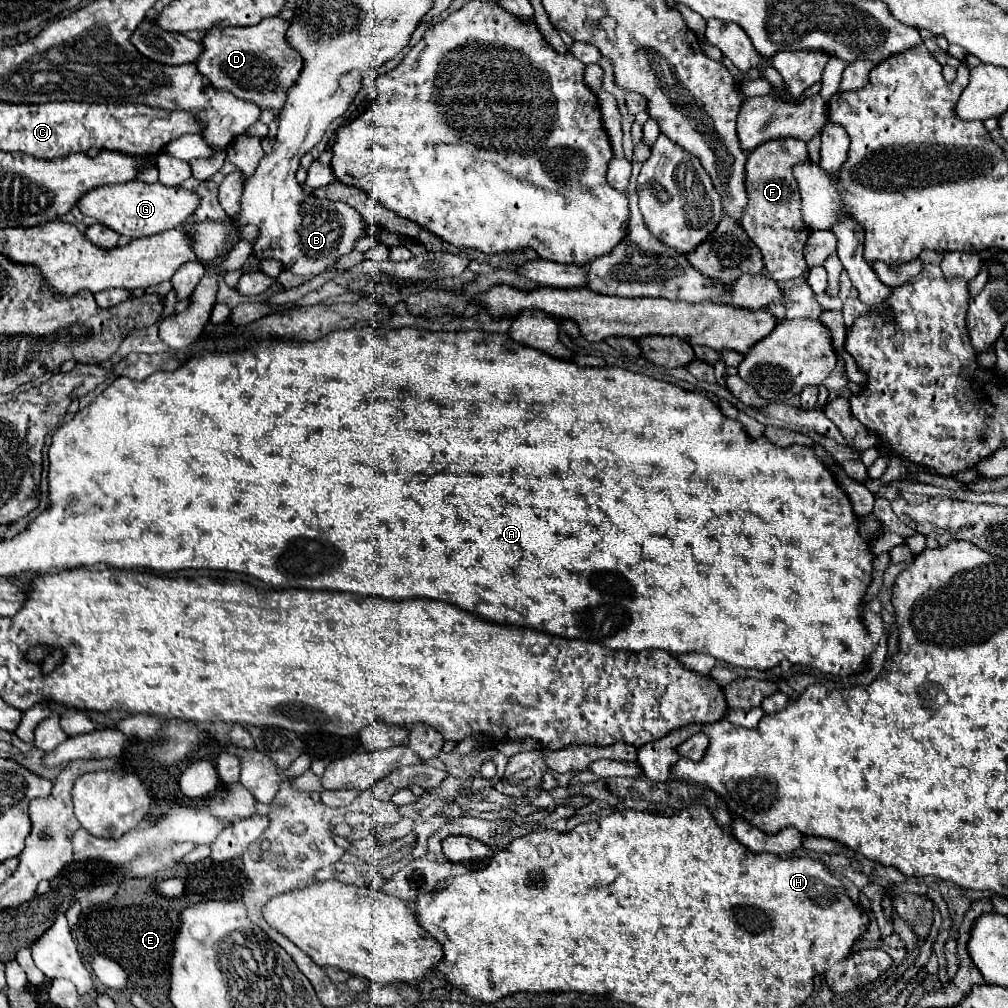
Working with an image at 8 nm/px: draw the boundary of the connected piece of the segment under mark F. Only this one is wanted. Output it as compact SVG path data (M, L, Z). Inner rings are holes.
M779 137L755 147L745 163L745 189L749 195L747 211L743 211L741 225L751 241L761 249L765 269L773 281L789 281L801 277L809 267L803 259L803 245L809 231L799 213L799 189L791 167L807 159L805 143L791 137Z

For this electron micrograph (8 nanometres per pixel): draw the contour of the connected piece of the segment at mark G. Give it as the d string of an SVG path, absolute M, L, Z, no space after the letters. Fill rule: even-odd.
M135 179L127 183L97 187L89 191L87 197L81 197L79 201L79 209L85 215L95 217L99 223L131 239L149 237L159 231L185 225L199 205L201 205L201 197L195 191L187 191L183 187L167 187L161 183L149 185L143 181L135 181Z

